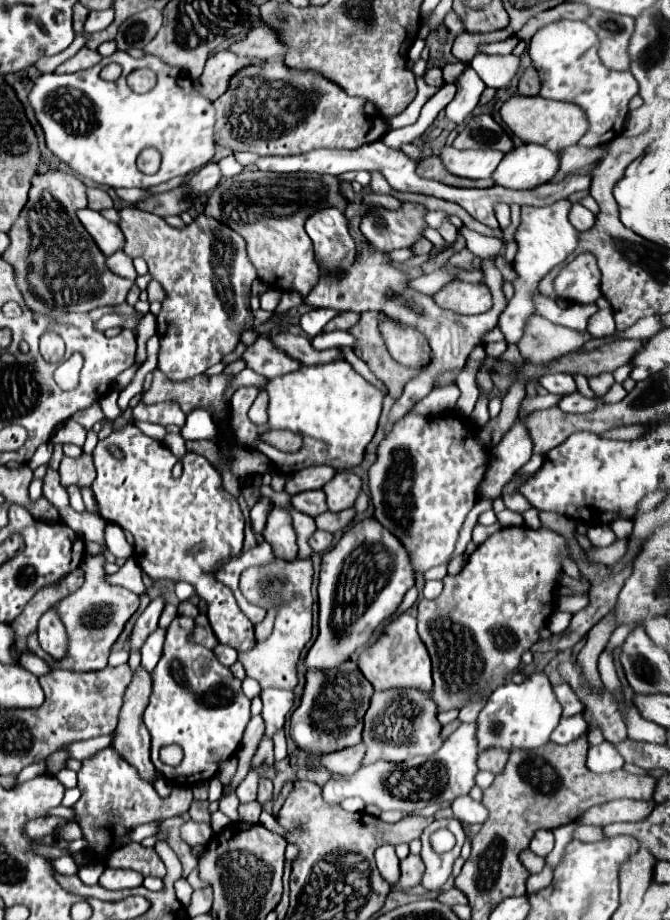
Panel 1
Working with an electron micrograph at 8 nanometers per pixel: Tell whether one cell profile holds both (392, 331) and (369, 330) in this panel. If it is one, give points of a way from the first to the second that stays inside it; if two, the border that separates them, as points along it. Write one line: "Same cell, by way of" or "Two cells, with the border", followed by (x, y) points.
Two cells, with the border (381, 314), (379, 328), (388, 353), (396, 363), (406, 366), (408, 369), (420, 369)

